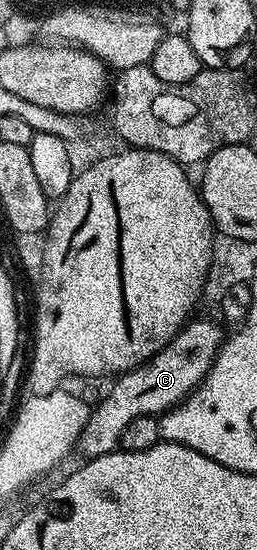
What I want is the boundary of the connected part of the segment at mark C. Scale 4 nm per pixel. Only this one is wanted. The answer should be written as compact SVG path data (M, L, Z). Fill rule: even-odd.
M207 317L194 321L184 325L179 334L157 355L143 361L136 369L118 374L110 382L111 390L92 408L89 423L85 423L79 436L77 449L84 453L84 458L116 452L121 435L125 435L125 427L129 427L133 419L166 413L186 401L191 392L201 384L213 367L215 356L224 343L225 332L223 333L217 322L210 321Z

